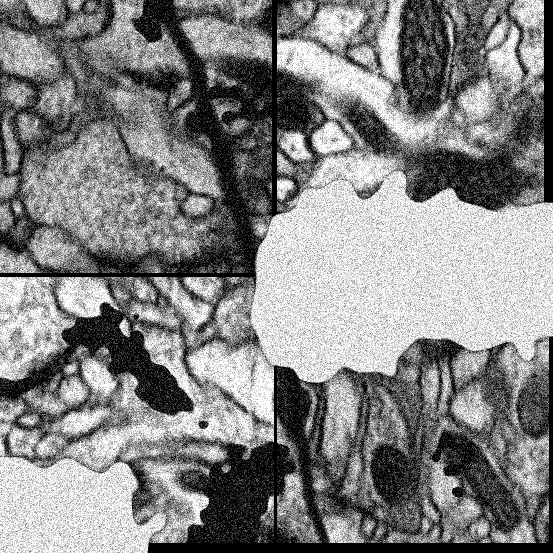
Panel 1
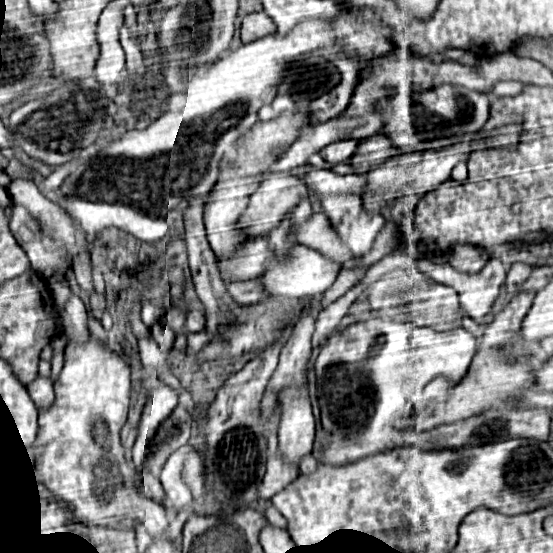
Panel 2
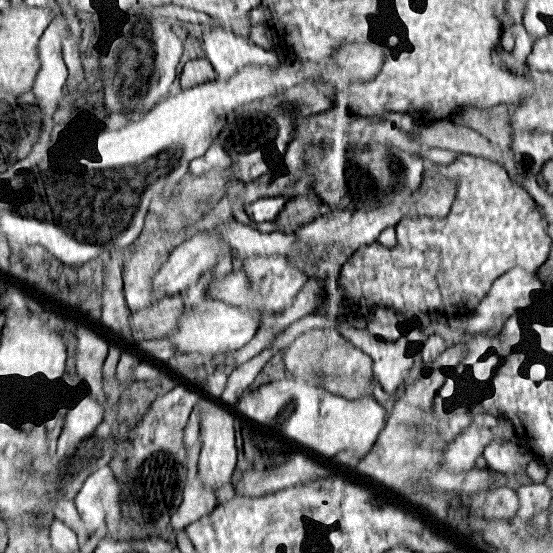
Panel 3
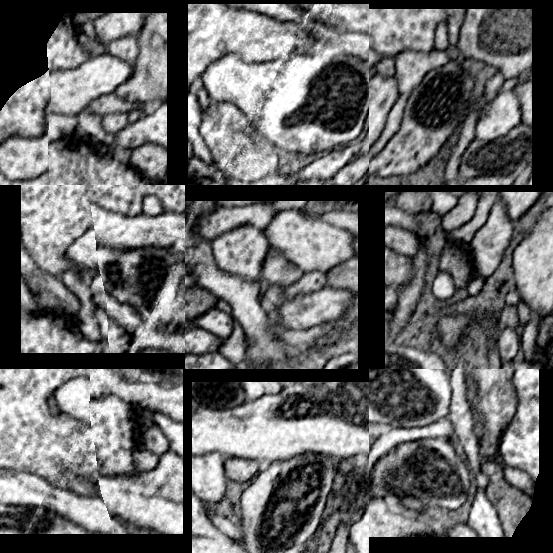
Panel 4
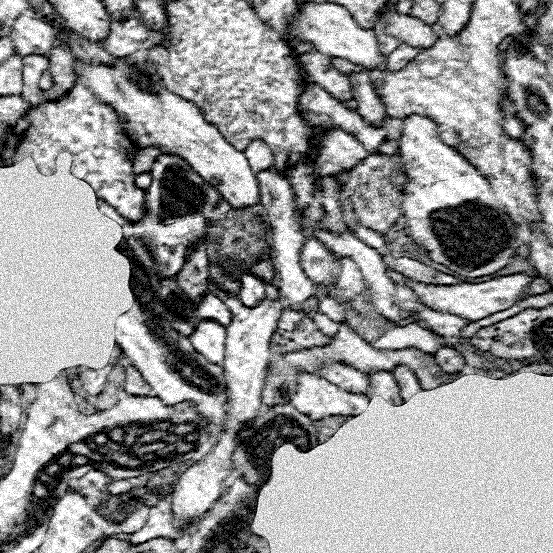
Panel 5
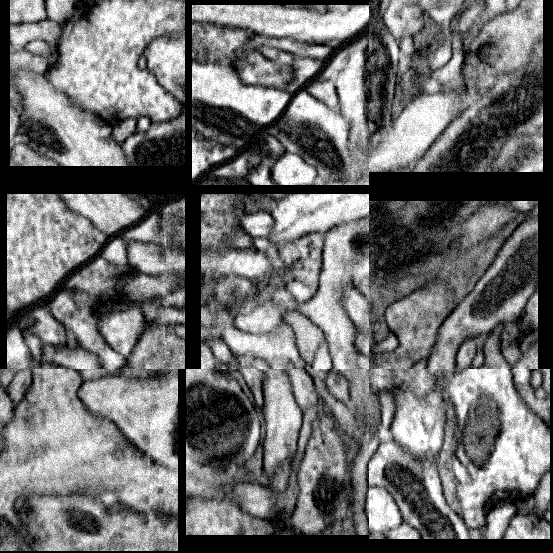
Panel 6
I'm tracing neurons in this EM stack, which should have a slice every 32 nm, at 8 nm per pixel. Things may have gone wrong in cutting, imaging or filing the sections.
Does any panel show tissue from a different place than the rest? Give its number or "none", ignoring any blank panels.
none

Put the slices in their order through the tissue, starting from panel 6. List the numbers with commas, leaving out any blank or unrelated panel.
6, 5, 1, 4, 3, 2

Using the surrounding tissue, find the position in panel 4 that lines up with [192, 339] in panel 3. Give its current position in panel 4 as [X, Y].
[331, 239]

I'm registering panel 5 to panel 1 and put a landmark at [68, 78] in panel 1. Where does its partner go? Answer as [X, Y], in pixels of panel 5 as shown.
[112, 49]

